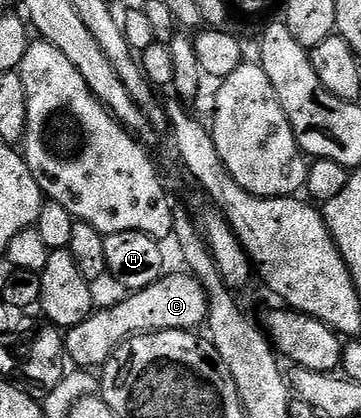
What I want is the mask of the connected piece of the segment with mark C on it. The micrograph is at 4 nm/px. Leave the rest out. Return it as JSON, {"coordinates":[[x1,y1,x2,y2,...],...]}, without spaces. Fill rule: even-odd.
{"coordinates":[[186,273,164,274,153,285,140,291,132,291,120,303,112,307,100,306,91,312,81,325,66,328,65,355,76,368,99,369,111,358,120,343,133,335,151,335,155,331,195,331,207,321,205,289,195,278]]}

